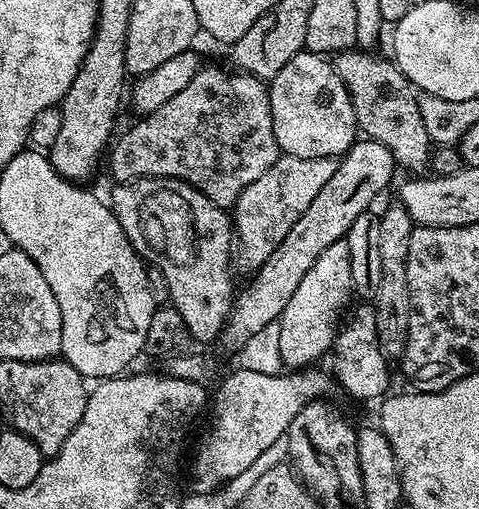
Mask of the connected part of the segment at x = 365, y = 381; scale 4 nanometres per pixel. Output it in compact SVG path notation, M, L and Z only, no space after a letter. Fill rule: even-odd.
M359 304L354 307L355 315L338 327L335 336L333 355L335 354L335 378L340 386L353 398L367 402L370 398L382 399L392 389L389 359L377 340L377 320L375 307L371 304Z

